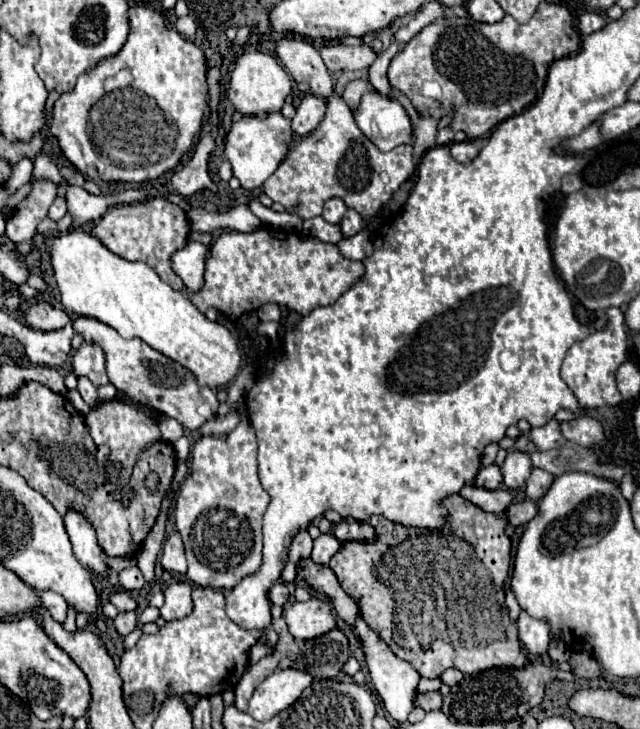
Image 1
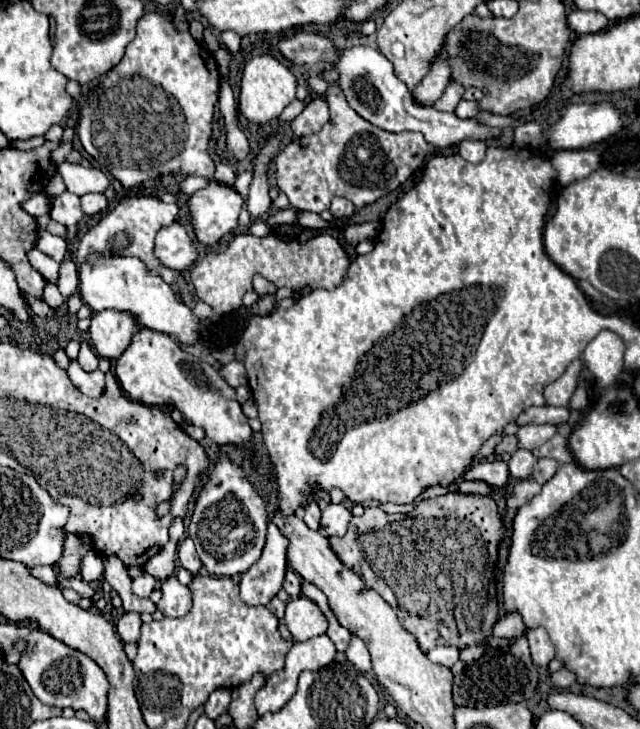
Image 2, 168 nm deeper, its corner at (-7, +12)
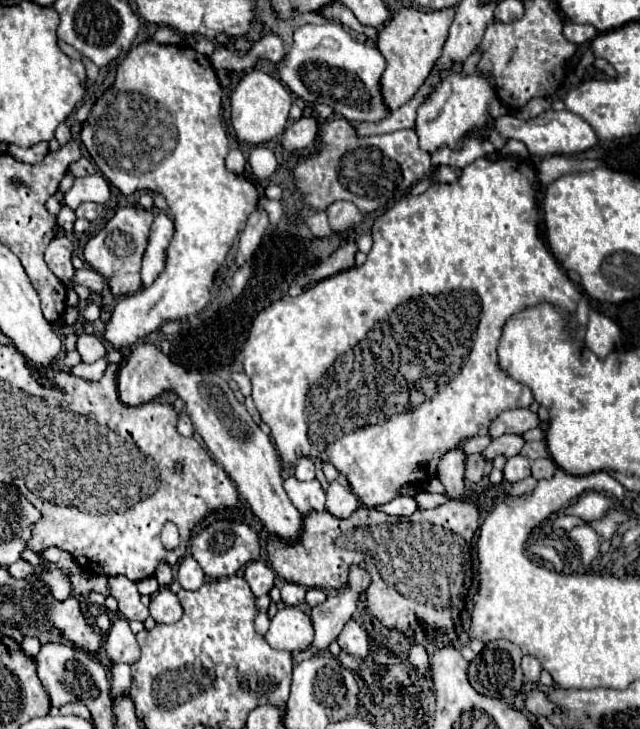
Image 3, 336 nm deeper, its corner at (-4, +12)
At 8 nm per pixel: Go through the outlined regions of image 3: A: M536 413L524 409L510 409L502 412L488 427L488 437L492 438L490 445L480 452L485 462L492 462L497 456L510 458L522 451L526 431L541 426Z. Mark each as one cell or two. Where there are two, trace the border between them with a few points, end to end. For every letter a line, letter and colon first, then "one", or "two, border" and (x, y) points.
A: two, border (521, 435), (504, 433), (492, 439)

